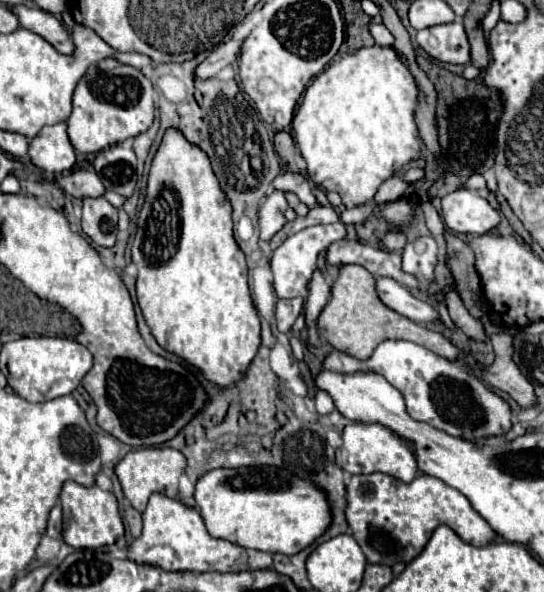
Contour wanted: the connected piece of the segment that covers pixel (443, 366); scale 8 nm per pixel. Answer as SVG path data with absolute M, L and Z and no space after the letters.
M383 340L367 360L353 358L345 352L329 354L323 362L329 370L351 374L355 370L375 370L387 378L403 396L413 420L421 420L455 438L479 442L491 436L503 436L511 430L511 406L493 390L489 390L471 370L465 360L447 360L435 352L407 342Z

